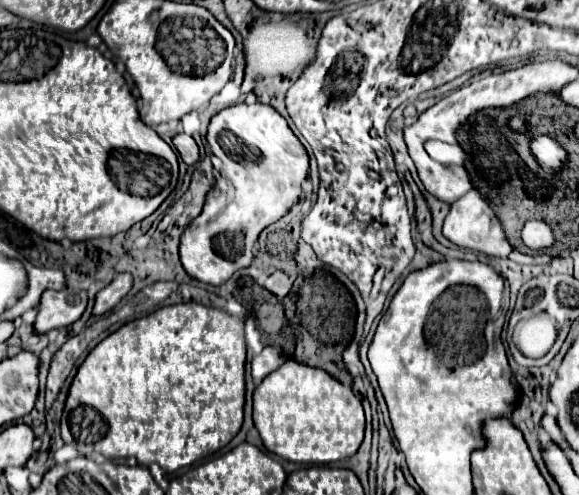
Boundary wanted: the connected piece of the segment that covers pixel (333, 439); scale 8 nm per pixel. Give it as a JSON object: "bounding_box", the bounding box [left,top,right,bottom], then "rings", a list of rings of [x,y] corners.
{"bounding_box":[254,360,364,464],"rings":[[[286,360],[254,390],[254,424],[264,446],[298,464],[330,464],[350,458],[364,438],[364,410],[356,394],[320,368]]]}

